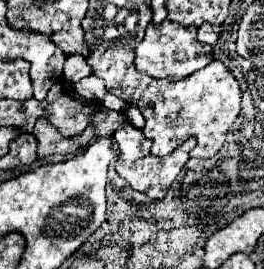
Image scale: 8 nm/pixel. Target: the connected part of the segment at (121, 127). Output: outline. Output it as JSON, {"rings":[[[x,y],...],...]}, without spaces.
{"rings":[[[98,106],[94,112],[92,126],[96,126],[98,136],[112,136],[112,140],[118,144],[118,160],[116,160],[116,172],[138,192],[150,196],[150,198],[164,198],[172,182],[178,178],[180,170],[188,162],[190,150],[196,146],[196,138],[186,140],[182,146],[172,150],[168,156],[158,158],[150,152],[151,140],[142,134],[142,130],[134,128],[124,112],[114,112],[106,110],[104,106]]]}

